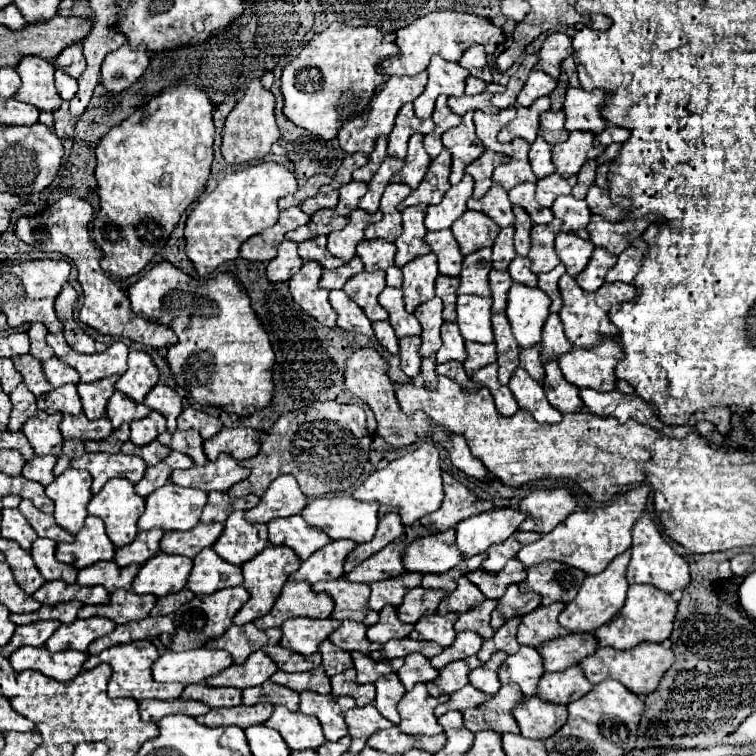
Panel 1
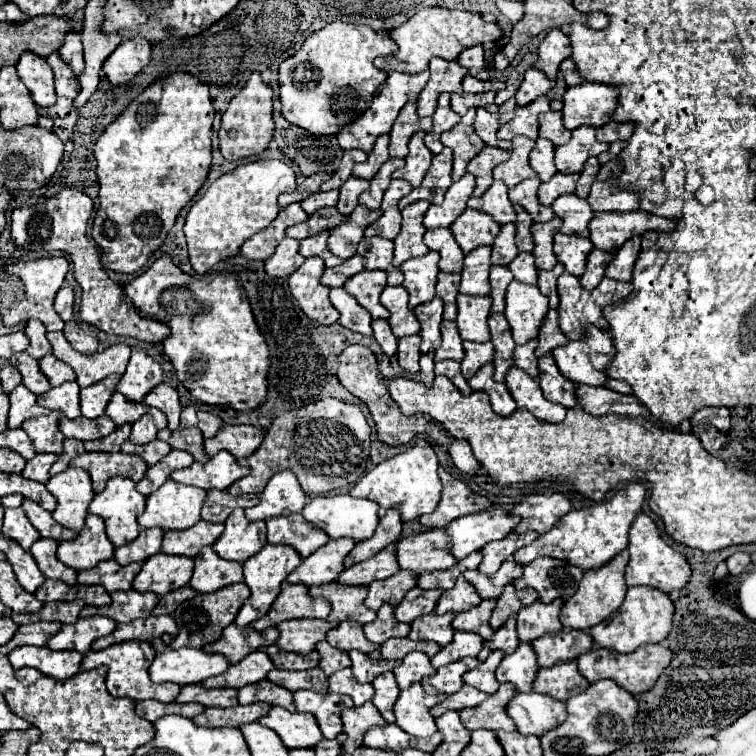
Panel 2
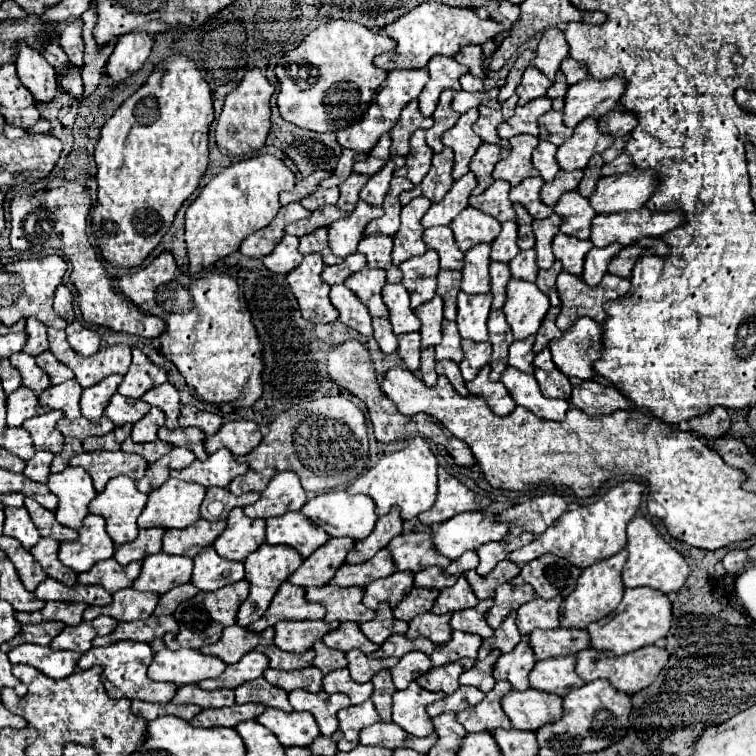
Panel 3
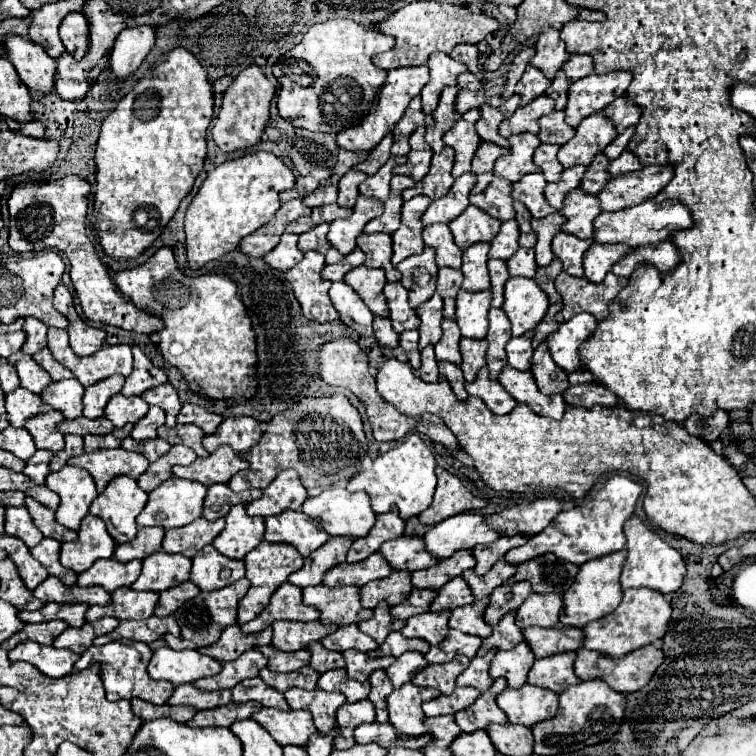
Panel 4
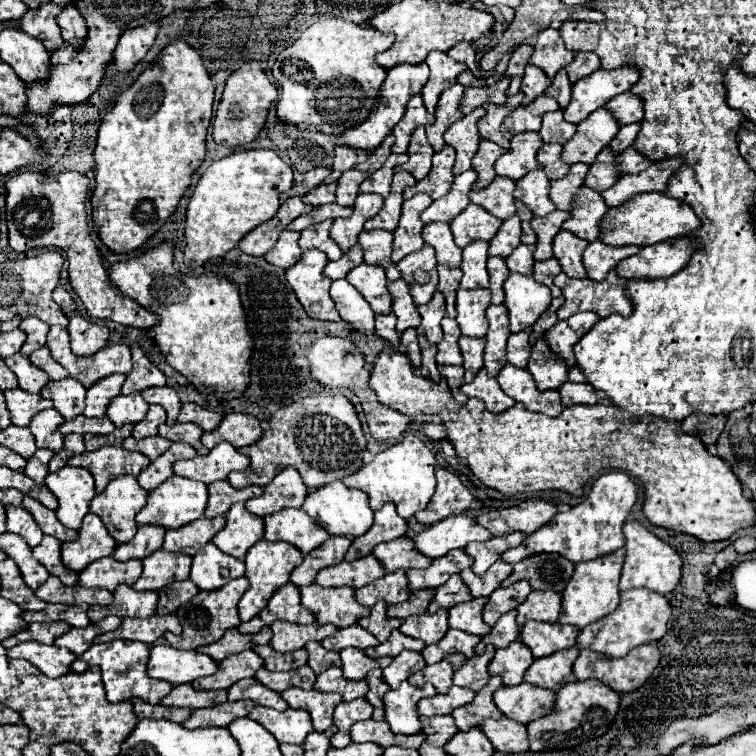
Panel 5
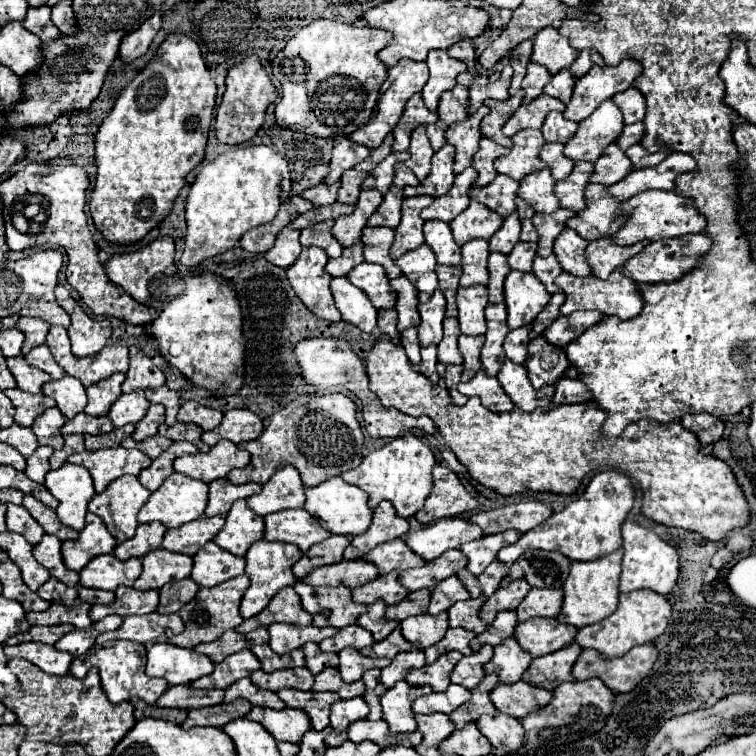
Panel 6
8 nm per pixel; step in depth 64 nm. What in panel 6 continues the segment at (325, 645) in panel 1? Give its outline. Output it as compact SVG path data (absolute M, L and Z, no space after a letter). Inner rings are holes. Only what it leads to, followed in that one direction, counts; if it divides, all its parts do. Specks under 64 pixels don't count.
M306 642L302 646L302 650L306 654L306 668L312 674L320 674L328 666L338 666L338 656L336 654L328 654L328 652L322 652L316 642Z

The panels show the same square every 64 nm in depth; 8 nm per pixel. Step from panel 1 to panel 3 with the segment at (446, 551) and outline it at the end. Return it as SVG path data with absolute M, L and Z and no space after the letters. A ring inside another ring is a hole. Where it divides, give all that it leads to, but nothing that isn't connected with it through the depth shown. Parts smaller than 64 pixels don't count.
M416 532L416 534L400 534L396 540L388 544L388 550L398 566L398 570L410 570L410 572L422 572L430 566L448 566L450 560L446 556L440 556L436 552L432 534Z

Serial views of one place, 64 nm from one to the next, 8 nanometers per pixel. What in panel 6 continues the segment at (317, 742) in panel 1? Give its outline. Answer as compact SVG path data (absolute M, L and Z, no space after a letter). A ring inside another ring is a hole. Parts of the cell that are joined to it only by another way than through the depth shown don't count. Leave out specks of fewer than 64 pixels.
M254 706L246 714L246 718L260 722L278 742L300 744L304 732L308 732L312 728L308 714L304 714L302 710L294 710L294 708L272 710L272 708Z

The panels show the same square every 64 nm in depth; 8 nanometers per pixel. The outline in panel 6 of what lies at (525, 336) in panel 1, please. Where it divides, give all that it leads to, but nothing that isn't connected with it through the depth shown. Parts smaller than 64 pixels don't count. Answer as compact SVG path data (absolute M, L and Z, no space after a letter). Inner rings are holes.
M510 270L504 282L506 308L508 308L508 326L510 330L532 324L534 318L544 310L550 300L544 284L532 276L532 272Z

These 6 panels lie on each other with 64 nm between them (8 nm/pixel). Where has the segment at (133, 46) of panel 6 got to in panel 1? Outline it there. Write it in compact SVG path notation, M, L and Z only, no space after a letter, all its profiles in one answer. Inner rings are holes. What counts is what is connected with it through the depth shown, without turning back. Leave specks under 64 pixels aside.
M128 44L110 52L102 62L102 84L108 94L126 92L148 68L150 54L144 48L130 50Z

